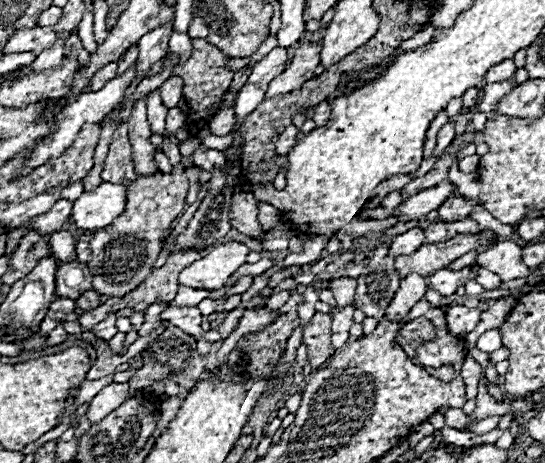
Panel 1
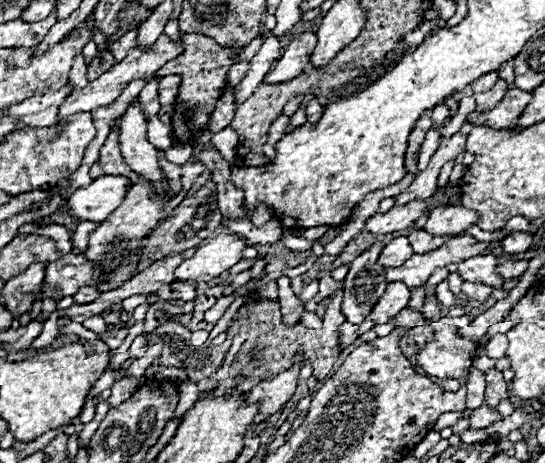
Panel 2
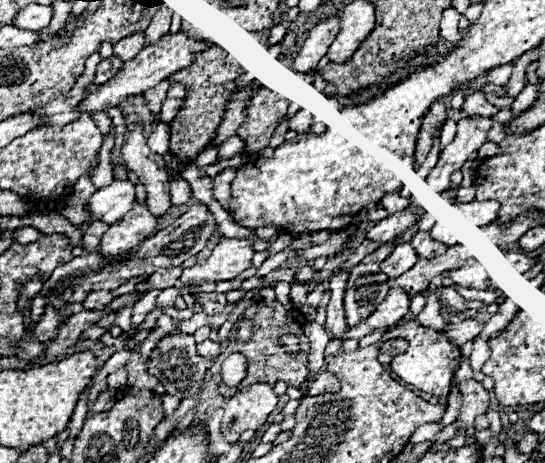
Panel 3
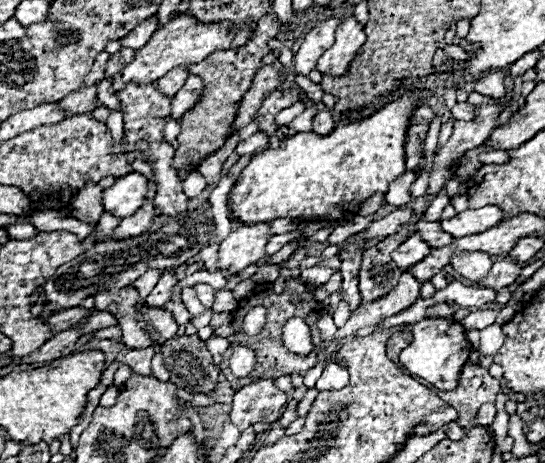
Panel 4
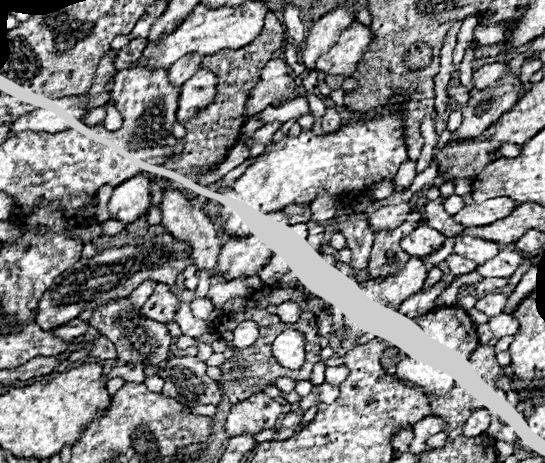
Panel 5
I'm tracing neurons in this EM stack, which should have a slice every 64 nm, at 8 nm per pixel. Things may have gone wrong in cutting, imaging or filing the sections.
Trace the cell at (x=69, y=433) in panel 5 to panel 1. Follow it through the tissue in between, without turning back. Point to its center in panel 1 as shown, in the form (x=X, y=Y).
(x=22, y=403)

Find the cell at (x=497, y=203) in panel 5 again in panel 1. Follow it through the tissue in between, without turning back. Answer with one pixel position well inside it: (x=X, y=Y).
(x=458, y=208)

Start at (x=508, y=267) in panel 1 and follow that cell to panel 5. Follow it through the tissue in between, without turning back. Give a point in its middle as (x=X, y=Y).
(x=468, y=247)

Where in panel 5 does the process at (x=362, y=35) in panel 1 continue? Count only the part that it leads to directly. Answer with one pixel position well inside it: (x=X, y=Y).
(x=341, y=60)

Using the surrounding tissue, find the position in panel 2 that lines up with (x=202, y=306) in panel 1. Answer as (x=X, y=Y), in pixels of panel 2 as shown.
(x=195, y=299)

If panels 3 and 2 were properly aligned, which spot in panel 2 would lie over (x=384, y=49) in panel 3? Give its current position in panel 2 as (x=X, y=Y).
(x=365, y=59)

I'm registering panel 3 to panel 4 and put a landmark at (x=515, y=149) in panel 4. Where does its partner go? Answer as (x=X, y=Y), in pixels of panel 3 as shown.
(x=521, y=142)

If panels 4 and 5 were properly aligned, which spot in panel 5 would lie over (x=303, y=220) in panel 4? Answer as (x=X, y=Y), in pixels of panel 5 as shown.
(x=310, y=208)

